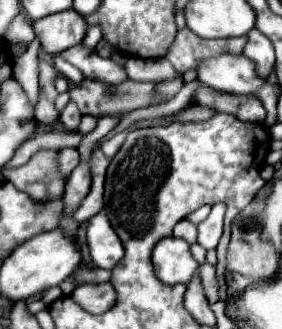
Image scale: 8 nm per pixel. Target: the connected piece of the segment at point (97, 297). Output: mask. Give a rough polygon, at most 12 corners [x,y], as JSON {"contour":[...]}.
{"contour":[[81,283],[71,297],[89,313],[115,305],[111,283]]}

